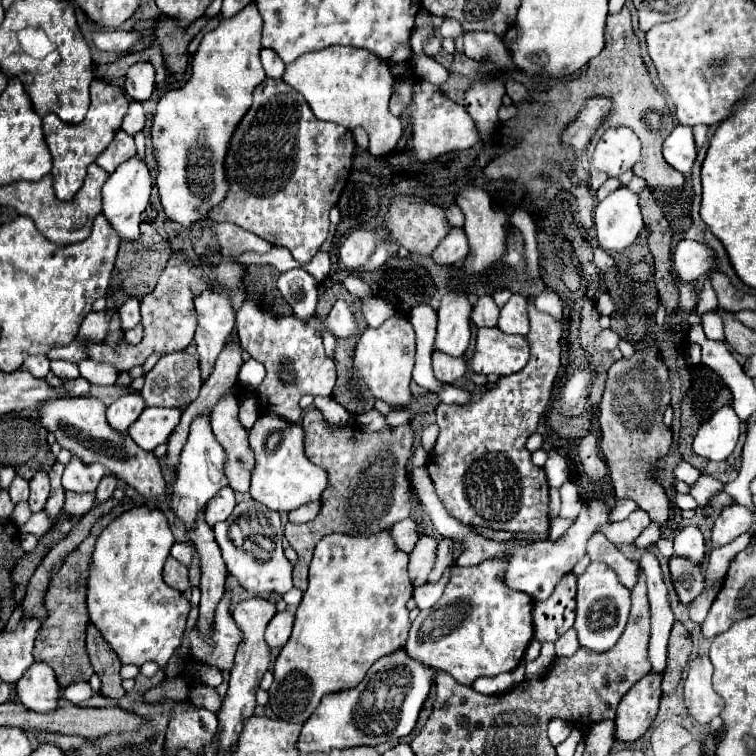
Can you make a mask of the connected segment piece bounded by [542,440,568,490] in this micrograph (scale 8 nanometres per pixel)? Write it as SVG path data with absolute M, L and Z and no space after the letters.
M544 440L544 446L542 450L548 452L548 460L544 464L544 470L546 470L546 476L548 476L548 484L550 488L556 488L560 490L564 486L564 482L568 482L568 466L566 466L566 460L562 456L558 456L550 444Z

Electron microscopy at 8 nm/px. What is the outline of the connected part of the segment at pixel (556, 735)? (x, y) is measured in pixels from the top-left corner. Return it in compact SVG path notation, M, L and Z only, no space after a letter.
M552 720L548 726L548 738L554 746L558 746L560 742L564 742L568 738L570 730L572 730L572 726L566 720Z

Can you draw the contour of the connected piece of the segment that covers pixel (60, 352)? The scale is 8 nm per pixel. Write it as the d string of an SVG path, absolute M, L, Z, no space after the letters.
M70 344L64 348L56 348L52 352L48 352L48 358L60 358L60 360L68 360L68 362L80 362L86 358L86 352L80 348L80 344Z

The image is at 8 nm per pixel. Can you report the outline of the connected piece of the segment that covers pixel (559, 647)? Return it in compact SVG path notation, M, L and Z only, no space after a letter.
M570 628L560 640L556 640L556 656L558 656L558 658L568 658L568 656L572 656L578 648L580 648L580 644L578 644L578 638L576 638L574 628Z

